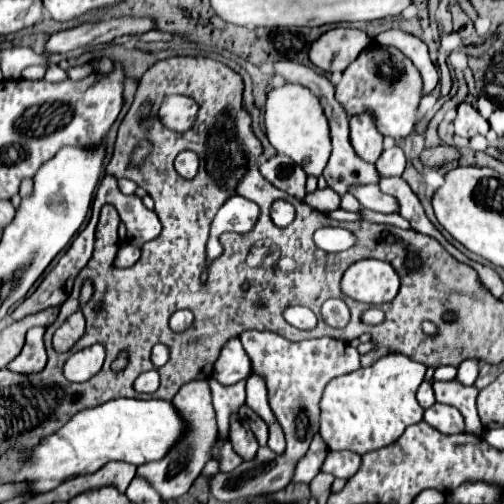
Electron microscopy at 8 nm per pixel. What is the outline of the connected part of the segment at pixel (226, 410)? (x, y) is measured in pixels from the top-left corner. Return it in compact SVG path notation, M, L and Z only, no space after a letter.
M246 379L238 381L232 387L224 387L218 381L210 381L212 387L212 401L218 417L218 431L221 438L228 436L230 413L238 411L246 401Z

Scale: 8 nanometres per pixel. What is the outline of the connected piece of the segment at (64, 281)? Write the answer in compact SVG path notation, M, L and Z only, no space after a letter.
M96 191L91 204L91 216L88 225L78 233L78 237L72 241L72 245L68 247L68 251L66 251L66 253L60 257L60 261L56 263L56 267L54 267L50 273L46 273L46 277L42 279L42 283L36 287L36 291L34 291L28 299L24 299L24 301L12 311L12 315L10 315L12 319L22 319L22 317L26 317L26 315L32 315L32 313L38 313L38 311L44 311L44 309L50 309L50 307L58 307L58 305L62 305L62 303L68 299L76 275L80 273L82 267L86 267L86 263L88 263L90 257L92 257L100 209L102 209L102 205L98 205L98 191Z

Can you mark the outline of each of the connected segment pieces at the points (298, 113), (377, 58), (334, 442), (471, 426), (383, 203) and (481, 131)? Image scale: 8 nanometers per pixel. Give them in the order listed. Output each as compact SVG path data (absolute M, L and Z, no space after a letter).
M294 83L272 89L266 101L264 125L270 143L278 153L294 159L306 171L306 175L322 175L330 159L330 125L326 123L326 115L316 95Z
M370 43L358 59L346 67L342 81L336 85L336 99L344 105L348 117L370 109L376 115L378 131L394 139L408 137L416 129L422 95L422 77L414 63L410 63L410 59L406 59L398 49L378 47L378 43Z
M386 355L382 359L378 359L374 365L366 367L366 369L358 369L354 373L342 375L332 379L322 395L320 401L320 437L326 441L326 445L332 451L354 451L354 453L368 453L368 451L376 451L382 449L394 441L400 439L402 431L412 425L422 421L424 417L424 409L420 407L420 403L416 401L416 387L424 381L426 375L426 365L410 361L406 355Z
M456 379L452 381L434 381L434 393L436 393L436 401L438 403L446 403L456 407L464 419L466 419L466 431L480 435L484 431L480 417L478 417L478 409L476 409L476 397L478 397L478 389L466 387L462 383L458 383Z
M358 185L358 187L350 187L350 193L362 203L362 207L370 209L370 211L378 211L378 213L400 213L398 211L398 199L394 199L392 195L386 195L380 191L378 185Z
M460 103L458 105L458 115L454 119L454 133L472 139L474 135L486 135L490 129L488 121L470 105L470 103Z

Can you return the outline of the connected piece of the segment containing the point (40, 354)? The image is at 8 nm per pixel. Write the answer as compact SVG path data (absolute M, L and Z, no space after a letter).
M34 327L26 335L24 349L20 355L8 363L8 369L14 373L38 373L46 367L46 349L44 349L44 327Z

